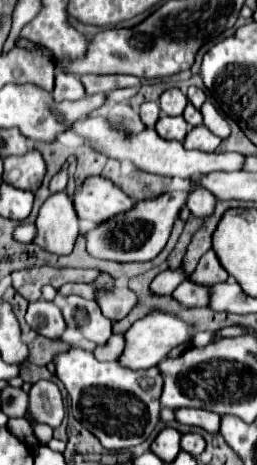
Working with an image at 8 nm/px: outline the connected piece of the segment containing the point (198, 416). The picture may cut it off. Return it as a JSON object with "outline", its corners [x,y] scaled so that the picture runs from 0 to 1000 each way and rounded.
{"outline":[[[689,880],[681,884],[689,905],[712,914],[751,914],[751,918],[782,918],[805,931],[844,931],[852,927],[852,910],[860,897],[844,897],[837,888],[813,888],[798,880]]]}

